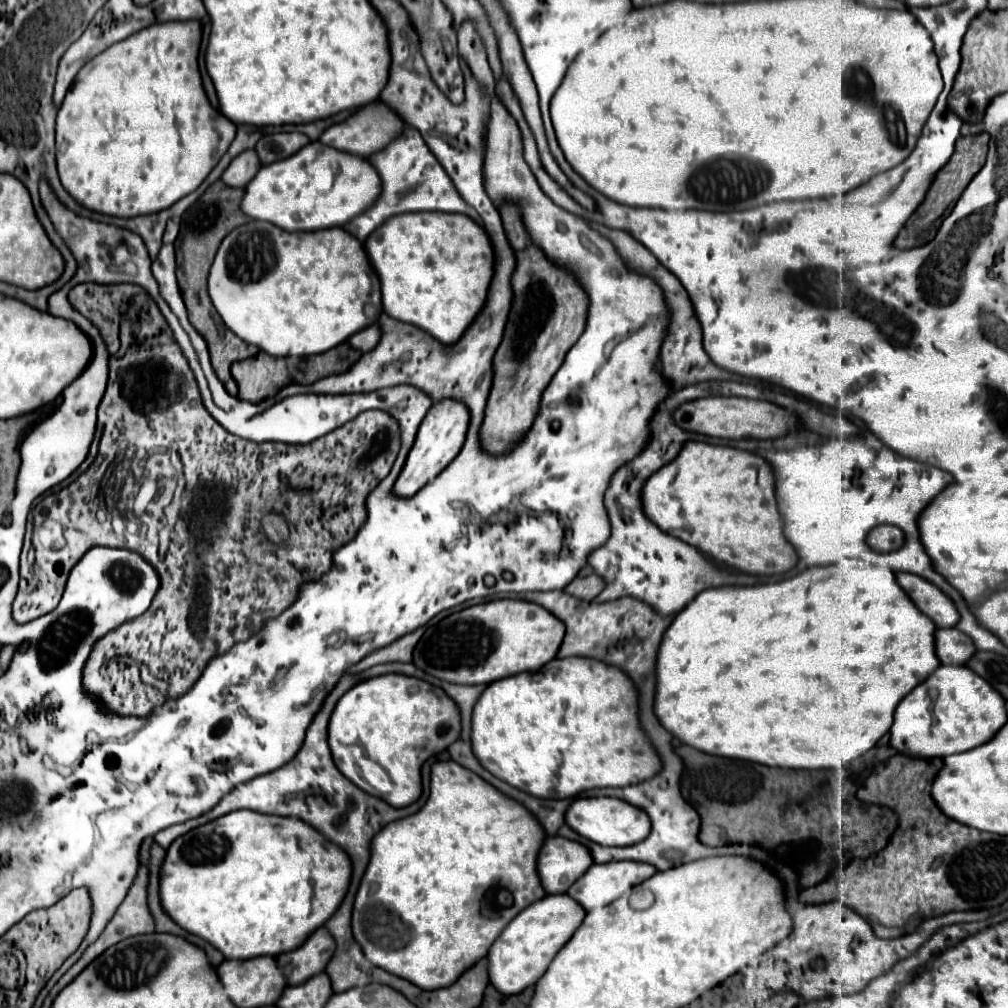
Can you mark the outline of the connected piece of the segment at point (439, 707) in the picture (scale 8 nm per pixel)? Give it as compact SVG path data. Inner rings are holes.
M399 673L379 675L357 683L339 699L329 721L329 747L339 771L357 787L361 787L369 795L385 799L393 807L411 805L421 797L421 765L429 757L445 751L459 739L459 735L461 717L453 699L449 699L449 695L445 695L441 687Z

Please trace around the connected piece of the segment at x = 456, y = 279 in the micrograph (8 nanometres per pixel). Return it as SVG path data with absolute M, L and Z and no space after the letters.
M437 211L395 215L393 219L387 219L381 227L377 227L373 235L369 235L365 249L373 269L381 279L383 311L397 321L411 323L427 331L445 345L457 343L463 331L485 305L489 283L495 273L495 251L487 231L467 215Z

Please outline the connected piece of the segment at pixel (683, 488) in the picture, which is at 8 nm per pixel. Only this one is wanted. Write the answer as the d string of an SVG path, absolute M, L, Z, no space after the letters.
M689 441L675 461L647 479L641 499L647 517L659 525L659 529L697 547L719 563L751 575L779 575L797 565L797 553L783 535L783 521L777 511L775 475L761 455L725 445Z

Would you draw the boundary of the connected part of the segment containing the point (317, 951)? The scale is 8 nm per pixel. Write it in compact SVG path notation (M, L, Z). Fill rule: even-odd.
M319 927L299 949L283 953L277 957L285 971L287 985L301 985L313 975L325 971L329 959L333 957L333 937L325 927Z

